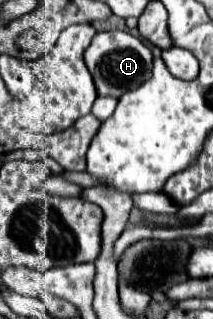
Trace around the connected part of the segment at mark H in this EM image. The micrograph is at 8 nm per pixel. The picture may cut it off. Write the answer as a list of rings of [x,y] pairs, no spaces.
[[[111,30],[99,32],[97,38],[93,38],[91,46],[85,50],[85,64],[93,76],[99,96],[121,98],[125,92],[139,88],[145,80],[151,78],[153,54],[139,38],[131,36],[129,32]]]

